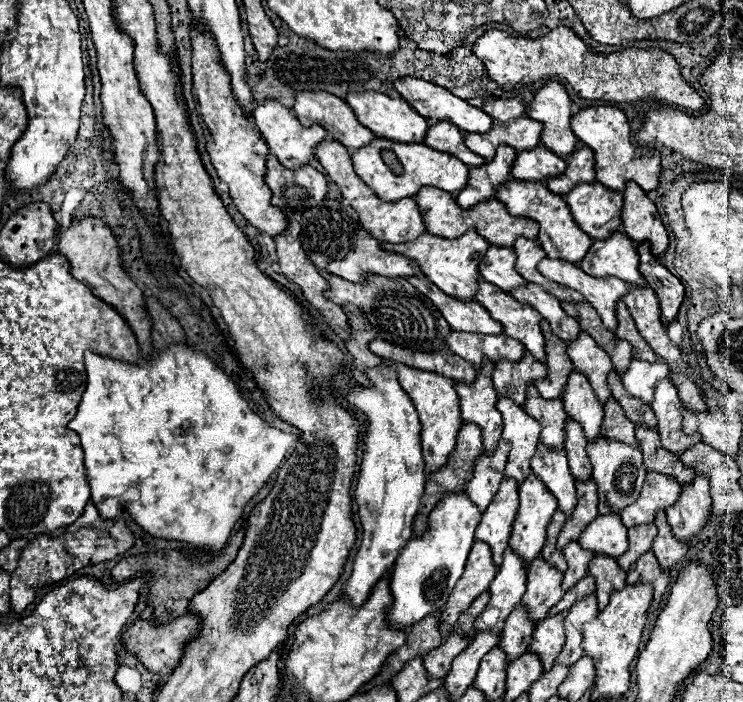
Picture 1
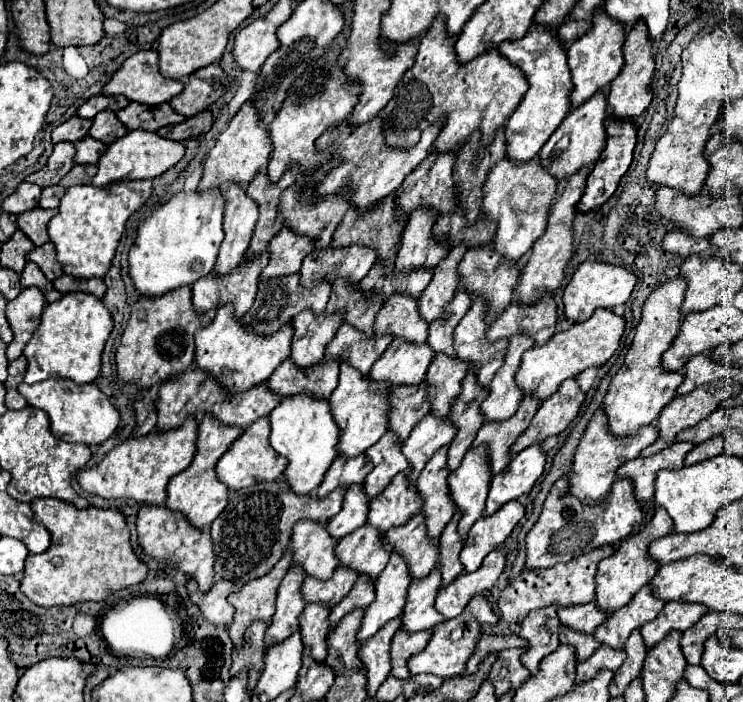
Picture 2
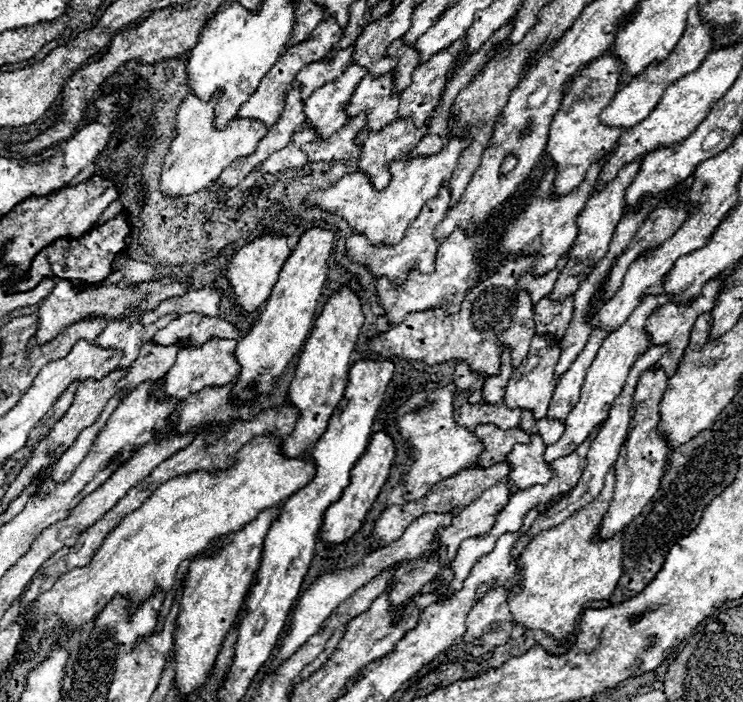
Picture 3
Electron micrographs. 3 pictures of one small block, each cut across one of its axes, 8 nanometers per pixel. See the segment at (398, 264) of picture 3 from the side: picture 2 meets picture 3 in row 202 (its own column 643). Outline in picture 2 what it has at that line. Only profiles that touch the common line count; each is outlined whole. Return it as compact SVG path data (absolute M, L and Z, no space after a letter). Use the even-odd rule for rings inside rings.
M600 408L592 420L588 422L588 428L578 444L578 450L574 454L574 464L572 464L572 476L570 476L570 490L572 494L584 502L584 504L600 504L608 498L608 492L612 488L612 482L616 480L616 470L620 464L624 464L628 458L636 458L646 446L650 446L658 438L658 428L656 426L644 426L632 436L614 436L608 428L608 418L606 412Z

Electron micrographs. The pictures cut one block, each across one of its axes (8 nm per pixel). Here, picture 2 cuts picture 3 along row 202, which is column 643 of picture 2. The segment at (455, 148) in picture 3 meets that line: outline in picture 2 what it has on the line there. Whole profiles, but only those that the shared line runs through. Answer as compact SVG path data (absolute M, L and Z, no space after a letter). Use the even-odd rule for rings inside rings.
M676 276L656 286L642 308L642 320L636 328L634 342L624 358L622 368L612 378L610 390L602 406L608 414L610 430L616 436L630 436L638 428L652 424L662 412L662 408L676 396L676 388L684 380L682 372L668 372L662 366L662 354L672 346L674 338L680 332L682 324L680 306L684 302L684 292L686 292L686 280Z

